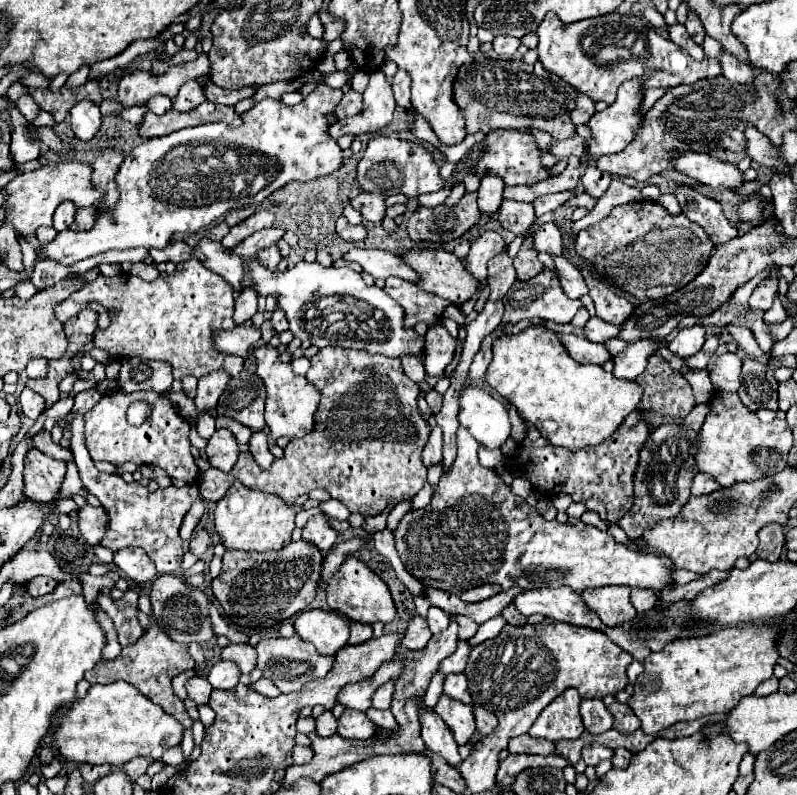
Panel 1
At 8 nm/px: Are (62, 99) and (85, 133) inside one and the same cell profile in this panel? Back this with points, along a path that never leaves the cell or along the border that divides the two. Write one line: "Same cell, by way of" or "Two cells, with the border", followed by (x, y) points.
Two cells, with the border (67, 121), (72, 107), (80, 101), (93, 101), (99, 106)

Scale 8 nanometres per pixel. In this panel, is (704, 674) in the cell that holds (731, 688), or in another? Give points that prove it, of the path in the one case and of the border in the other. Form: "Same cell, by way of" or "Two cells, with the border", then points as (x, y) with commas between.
Same cell, by way of (718, 680)

